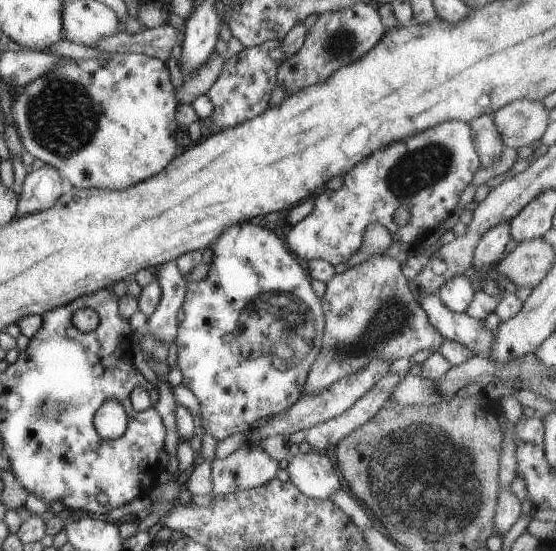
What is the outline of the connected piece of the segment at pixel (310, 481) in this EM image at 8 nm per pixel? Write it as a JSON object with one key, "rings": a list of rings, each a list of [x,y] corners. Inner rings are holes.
{"rings":[[[326,451],[301,453],[288,457],[285,468],[289,481],[309,498],[329,500],[341,490],[341,478],[333,465],[334,462]]]}

